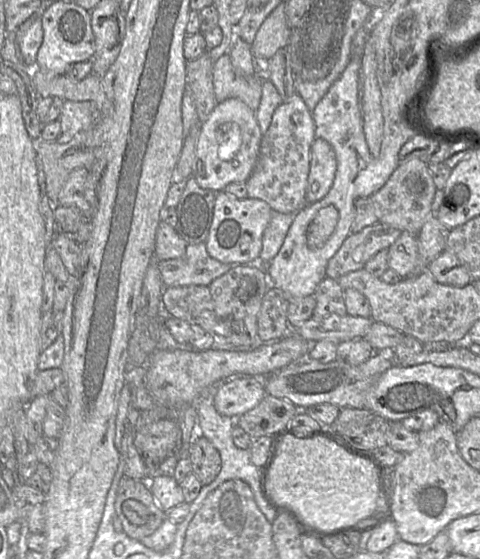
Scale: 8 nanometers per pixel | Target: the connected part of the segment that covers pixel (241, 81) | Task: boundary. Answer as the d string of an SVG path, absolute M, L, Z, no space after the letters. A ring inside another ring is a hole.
M222 55L213 67L213 89L217 104L237 98L256 112L262 94L262 76L241 74L232 65L229 55Z

